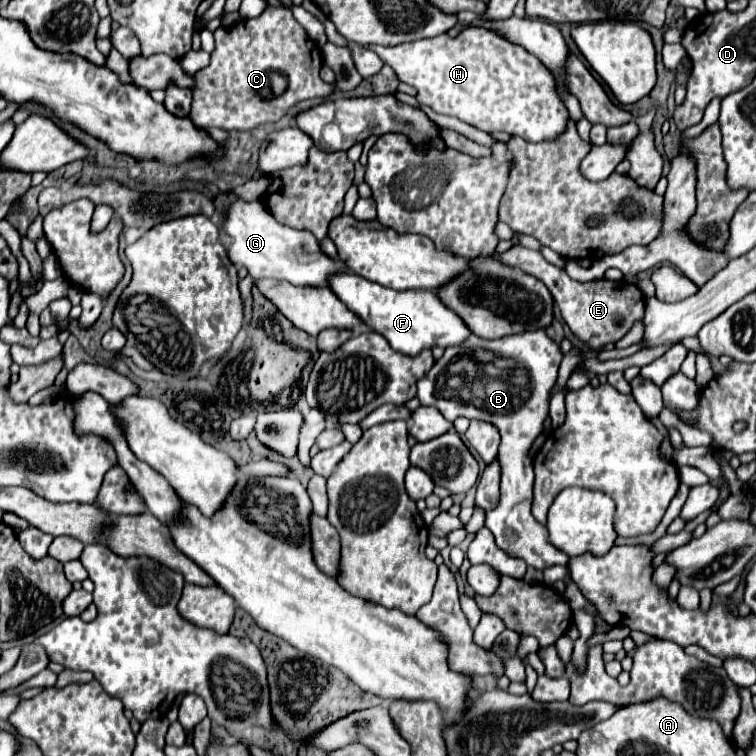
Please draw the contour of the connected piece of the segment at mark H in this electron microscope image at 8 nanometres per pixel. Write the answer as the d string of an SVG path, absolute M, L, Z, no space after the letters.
M467 26L455 38L443 34L435 38L397 44L391 48L377 44L365 44L365 48L373 50L387 66L391 66L401 82L411 84L417 90L415 98L419 104L429 106L437 114L455 116L471 126L477 126L483 132L505 132L509 136L519 136L527 142L557 140L567 130L569 110L557 92L551 72L537 56L527 52L523 46L509 42L497 30Z

